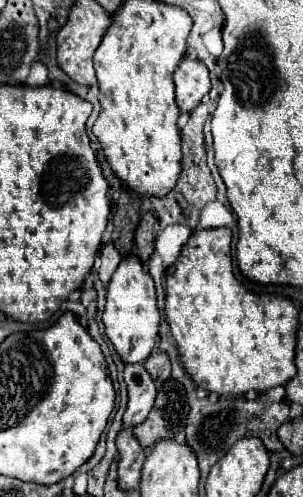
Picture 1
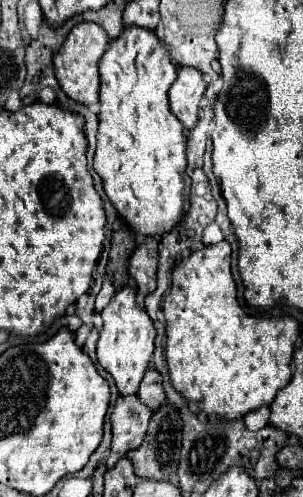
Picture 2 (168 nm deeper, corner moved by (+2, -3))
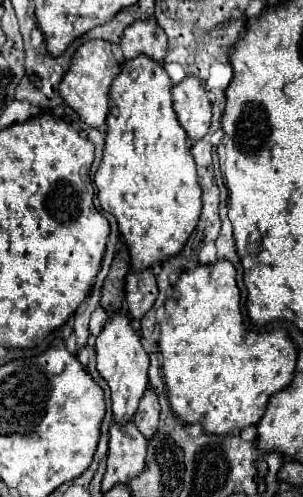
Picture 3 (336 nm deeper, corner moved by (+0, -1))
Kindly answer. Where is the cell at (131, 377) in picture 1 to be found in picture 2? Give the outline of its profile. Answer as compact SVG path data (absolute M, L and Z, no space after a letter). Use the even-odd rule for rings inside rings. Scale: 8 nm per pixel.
M119 396L117 404L111 412L111 454L107 458L107 468L113 468L119 458L123 458L129 450L141 446L147 424L151 418L151 410L141 404L137 396Z

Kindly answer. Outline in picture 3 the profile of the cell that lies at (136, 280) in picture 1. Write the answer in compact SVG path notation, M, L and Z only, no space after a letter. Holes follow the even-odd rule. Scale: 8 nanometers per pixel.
M125 312L111 314L111 318L107 320L107 324L97 336L95 352L97 352L97 370L111 388L113 418L115 422L125 424L127 420L133 418L139 400L147 390L147 368L149 368L149 354L143 348L143 338L131 326L131 318Z

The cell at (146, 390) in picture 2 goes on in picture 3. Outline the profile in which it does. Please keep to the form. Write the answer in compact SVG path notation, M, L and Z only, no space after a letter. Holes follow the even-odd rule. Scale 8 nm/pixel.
M147 388L147 392L143 394L141 402L139 402L139 410L135 412L135 424L137 428L151 438L157 432L157 422L159 422L159 398L157 392L153 388Z

